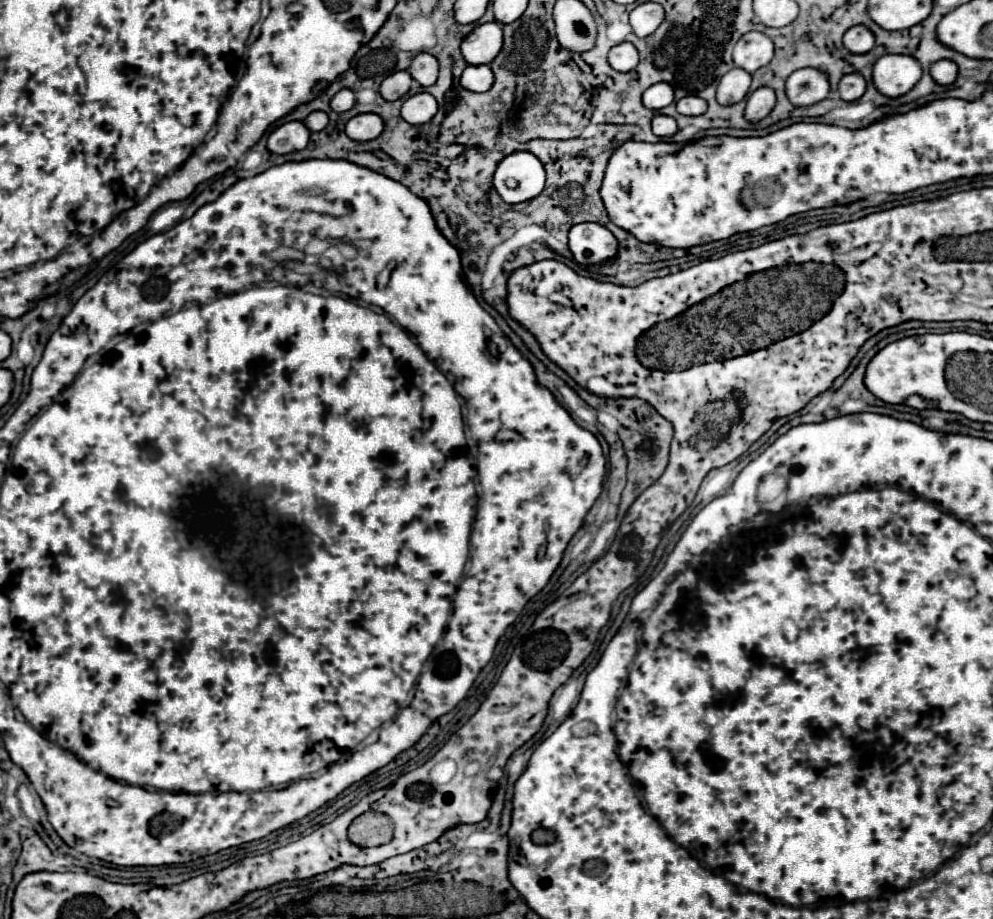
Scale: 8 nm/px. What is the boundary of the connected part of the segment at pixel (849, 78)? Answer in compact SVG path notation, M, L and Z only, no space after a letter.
M849 73L839 81L839 97L843 101L857 101L865 93L865 81L859 73Z

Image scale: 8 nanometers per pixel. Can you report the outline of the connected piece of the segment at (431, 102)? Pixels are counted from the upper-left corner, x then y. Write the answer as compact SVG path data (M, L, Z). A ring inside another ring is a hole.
M417 93L409 99L405 99L401 107L401 117L411 125L423 125L431 121L437 113L437 101L429 93Z

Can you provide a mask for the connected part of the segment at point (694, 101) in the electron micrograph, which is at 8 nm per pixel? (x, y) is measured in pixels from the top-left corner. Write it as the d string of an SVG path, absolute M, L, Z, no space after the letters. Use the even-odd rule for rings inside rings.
M687 95L677 101L677 111L681 115L703 115L707 111L707 103L701 97Z

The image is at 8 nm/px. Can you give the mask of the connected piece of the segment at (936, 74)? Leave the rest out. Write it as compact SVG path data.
M937 61L935 65L931 65L931 77L937 85L951 85L957 77L957 69L955 69L955 63L953 61Z

